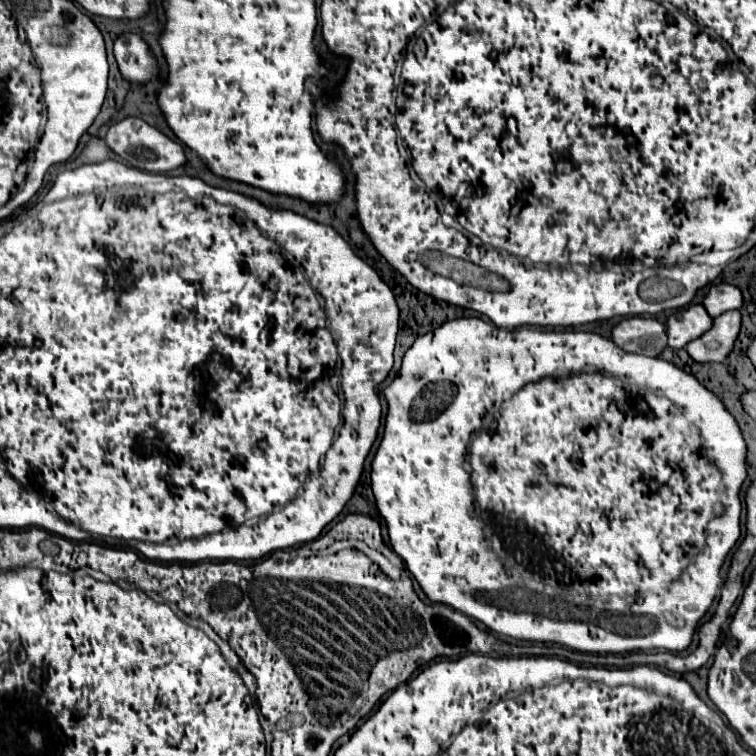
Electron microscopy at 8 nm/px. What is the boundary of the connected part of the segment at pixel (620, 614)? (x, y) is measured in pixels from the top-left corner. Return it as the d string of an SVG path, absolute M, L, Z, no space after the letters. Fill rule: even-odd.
M457 318L457 320L445 322L441 328L425 336L419 336L415 340L415 344L407 350L403 358L401 372L397 374L393 384L383 390L383 394L387 398L389 412L385 418L383 440L373 460L371 488L377 498L379 514L387 522L391 548L403 558L407 570L415 576L415 580L419 582L423 592L429 596L429 600L447 604L467 614L469 618L483 622L489 630L497 634L511 636L515 640L529 640L529 642L555 642L579 652L597 652L597 654L625 654L625 652L639 652L639 650L683 652L691 644L691 638L697 630L697 622L705 616L705 612L713 604L713 598L721 586L721 576L719 576L721 564L741 536L742 504L739 495L741 484L747 477L745 442L741 438L735 418L727 412L723 402L713 392L709 392L697 382L695 376L679 370L677 366L661 358L627 354L621 348L617 348L609 338L593 332L537 332L531 328L501 330L481 318ZM515 382L527 382L527 384L519 392L515 392ZM471 456L473 460L475 456L481 456L477 460L503 460L503 466L487 464L479 472L509 470L513 476L513 482L517 484L509 484L511 486L509 490L507 482L503 482L503 478L509 480L507 474L505 476L491 474L485 484L481 482L475 486L471 480L473 468L469 472ZM515 572L543 584L545 588L541 588L541 592L547 592L547 594L581 592L587 596L603 596L603 598L619 596L629 600L583 600L581 598L577 606L565 604L571 608L559 608L555 612L551 610L551 604L549 604L549 612L547 612L547 602L519 602L519 598L513 598L515 596L513 588L517 586L517 580L513 578ZM649 590L653 590L653 594L657 596L649 596L649 600L645 600L645 612L643 612L643 602L637 598L645 598Z

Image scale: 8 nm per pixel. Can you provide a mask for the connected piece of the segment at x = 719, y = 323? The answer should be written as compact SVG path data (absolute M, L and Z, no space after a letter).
M729 310L713 318L713 328L687 344L687 354L695 362L725 362L741 328L741 314Z

